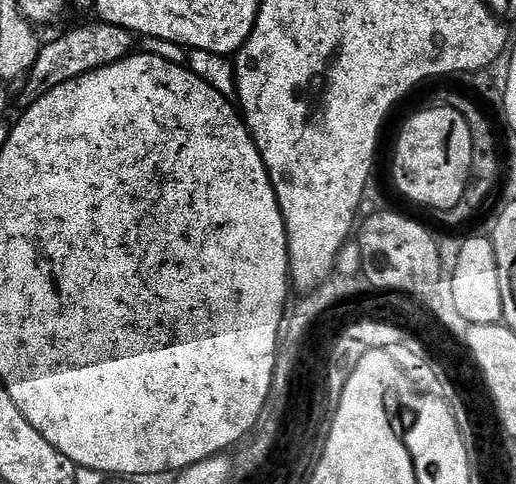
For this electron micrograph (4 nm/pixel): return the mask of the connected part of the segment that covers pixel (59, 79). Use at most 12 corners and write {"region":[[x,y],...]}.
{"region":[[86,24],[43,43],[23,105],[135,51],[135,33]]}

